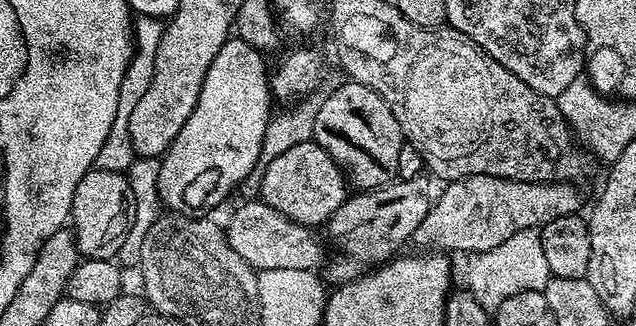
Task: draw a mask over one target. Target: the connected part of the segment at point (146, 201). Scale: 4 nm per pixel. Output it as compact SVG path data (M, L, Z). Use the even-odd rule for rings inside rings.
M137 16L133 21L135 51L131 62L127 66L127 70L123 74L123 86L119 86L119 110L115 114L115 122L111 122L111 134L107 134L107 142L103 142L103 150L99 150L95 165L95 168L99 171L127 173L129 180L128 195L131 197L131 223L122 248L116 254L116 259L122 265L136 265L140 261L143 238L147 238L147 230L151 230L151 226L163 212L161 195L159 194L161 160L157 158L135 159L131 134L128 133L128 122L131 119L131 112L138 105L139 98L146 93L148 86L151 84L152 75L155 74L155 56L156 50L159 47L162 29L162 21L150 16Z

